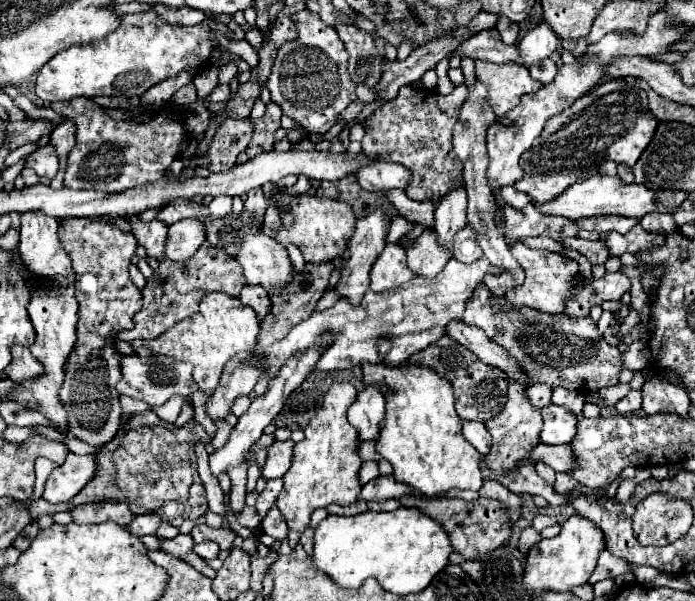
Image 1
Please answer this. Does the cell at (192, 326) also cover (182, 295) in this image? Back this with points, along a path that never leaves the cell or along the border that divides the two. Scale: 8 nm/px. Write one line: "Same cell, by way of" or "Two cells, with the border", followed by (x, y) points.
Two cells, with the border (137, 340), (154, 339), (167, 331), (167, 329), (174, 327), (179, 321), (196, 315), (199, 312), (201, 301), (208, 294), (219, 292), (238, 297)

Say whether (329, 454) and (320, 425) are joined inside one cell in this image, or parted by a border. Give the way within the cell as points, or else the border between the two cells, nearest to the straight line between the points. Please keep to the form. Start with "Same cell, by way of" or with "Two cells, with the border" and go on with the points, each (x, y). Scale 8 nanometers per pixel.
Same cell, by way of (328, 454)

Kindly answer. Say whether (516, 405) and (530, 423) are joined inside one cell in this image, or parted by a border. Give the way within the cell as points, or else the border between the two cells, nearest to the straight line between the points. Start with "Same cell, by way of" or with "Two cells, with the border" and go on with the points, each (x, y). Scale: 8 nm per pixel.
Same cell, by way of (525, 413)

